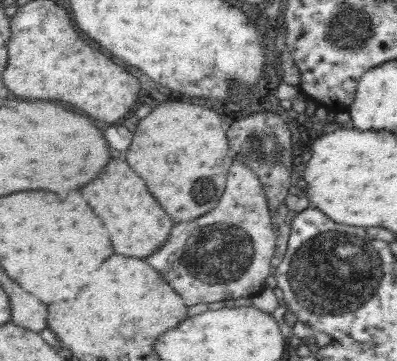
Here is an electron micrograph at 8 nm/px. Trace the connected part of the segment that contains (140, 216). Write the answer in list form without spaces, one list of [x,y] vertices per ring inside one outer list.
[[[113,158],[103,174],[93,182],[81,188],[83,198],[95,210],[95,214],[103,220],[105,230],[109,232],[113,250],[123,256],[145,258],[153,250],[159,250],[163,242],[167,242],[170,230],[175,225],[173,218],[157,204],[157,200],[145,188],[145,182],[127,166],[127,162]]]

